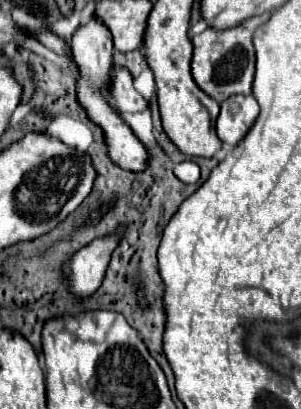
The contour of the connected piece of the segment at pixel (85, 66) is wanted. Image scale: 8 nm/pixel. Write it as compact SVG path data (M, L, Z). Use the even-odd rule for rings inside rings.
M92 17L86 27L78 27L78 31L72 37L72 49L70 49L74 67L76 67L76 99L78 99L80 107L86 111L88 119L102 129L102 133L106 137L108 159L114 165L118 165L120 169L140 173L148 167L148 159L150 159L148 151L142 145L142 141L134 135L130 125L120 117L118 109L108 99L108 91L110 91L110 83L112 83L112 69L114 69L112 49L114 49L112 37L98 19Z

